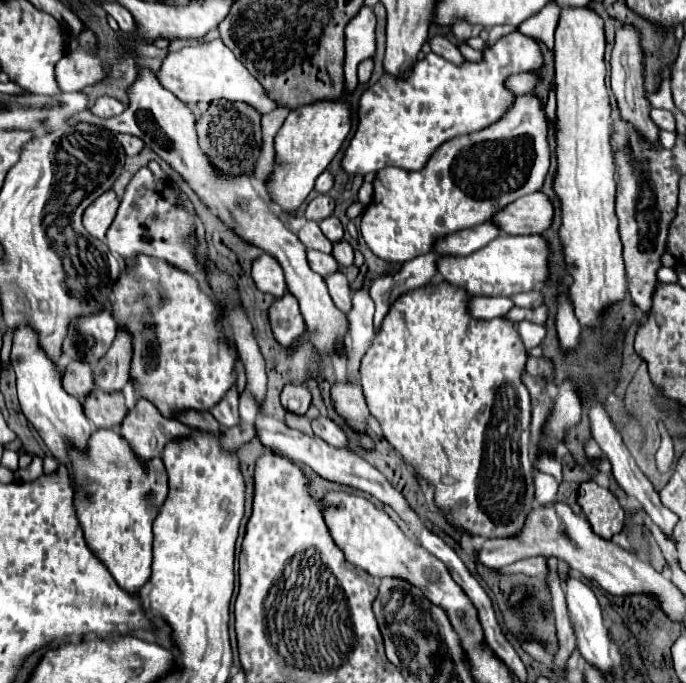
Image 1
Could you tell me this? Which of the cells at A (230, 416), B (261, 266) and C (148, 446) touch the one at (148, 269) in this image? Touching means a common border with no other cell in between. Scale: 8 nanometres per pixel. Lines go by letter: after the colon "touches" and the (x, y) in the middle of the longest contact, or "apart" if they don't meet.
A: touches (223, 397)
B: apart
C: touches (156, 408)

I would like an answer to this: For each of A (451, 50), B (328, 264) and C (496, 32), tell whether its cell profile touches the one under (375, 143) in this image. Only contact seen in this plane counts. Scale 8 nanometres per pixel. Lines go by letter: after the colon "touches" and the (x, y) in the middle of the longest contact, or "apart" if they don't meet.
A: touches (447, 59)
B: apart
C: touches (501, 37)

